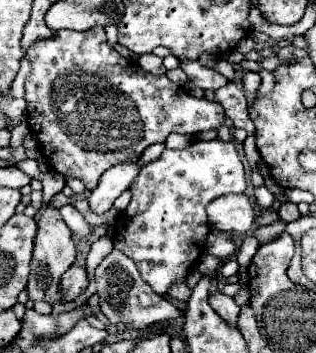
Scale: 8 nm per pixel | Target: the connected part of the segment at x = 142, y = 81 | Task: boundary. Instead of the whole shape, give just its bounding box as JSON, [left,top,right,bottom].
[25,26,225,190]

